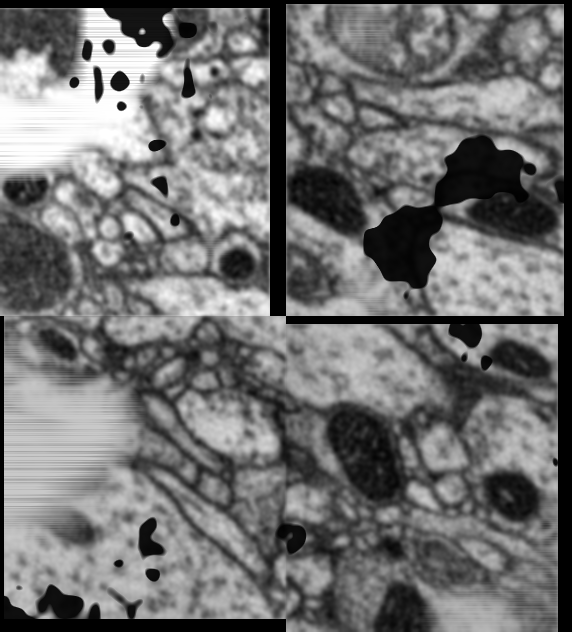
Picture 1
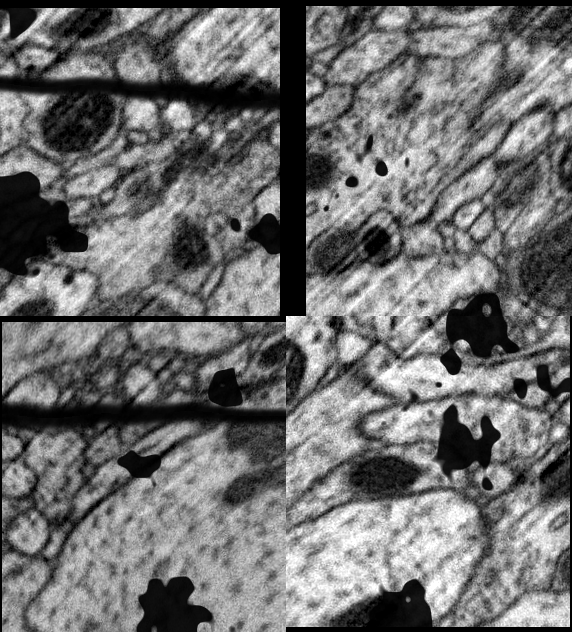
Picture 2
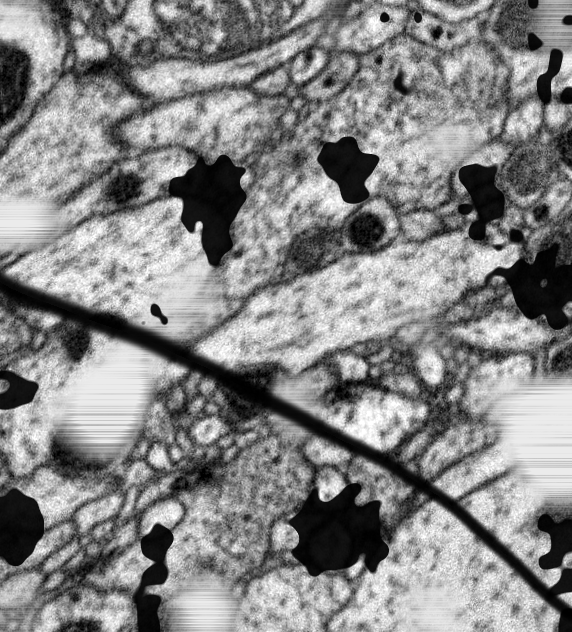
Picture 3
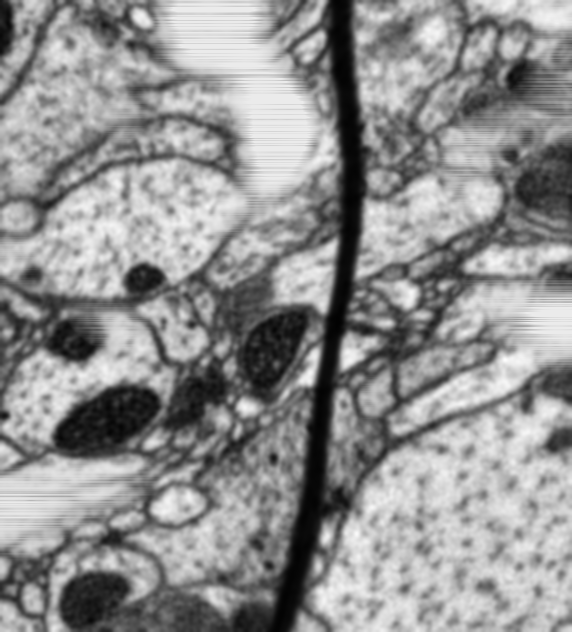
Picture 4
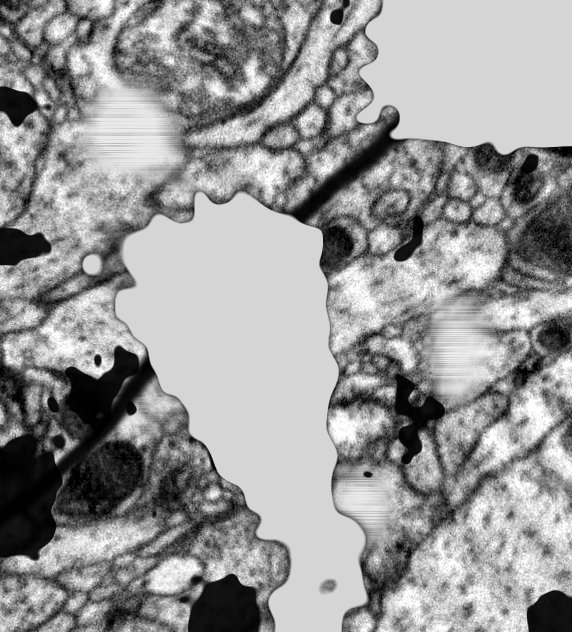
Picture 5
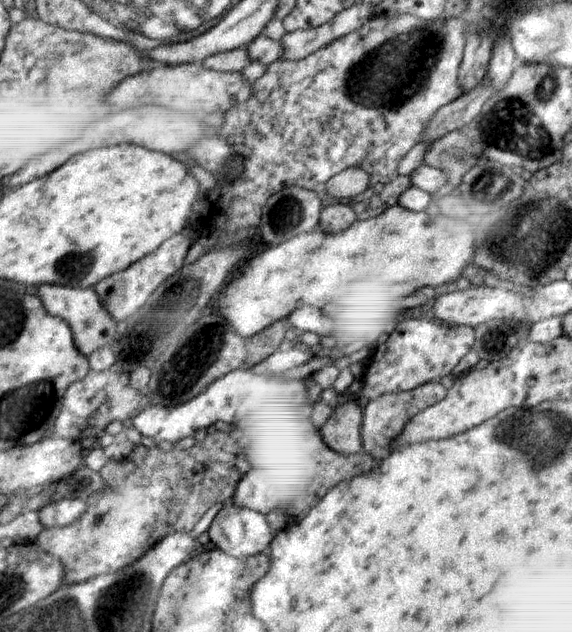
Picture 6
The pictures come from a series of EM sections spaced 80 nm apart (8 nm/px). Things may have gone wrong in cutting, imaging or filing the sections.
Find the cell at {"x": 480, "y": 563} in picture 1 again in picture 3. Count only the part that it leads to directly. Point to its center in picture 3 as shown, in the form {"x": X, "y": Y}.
{"x": 88, "y": 518}

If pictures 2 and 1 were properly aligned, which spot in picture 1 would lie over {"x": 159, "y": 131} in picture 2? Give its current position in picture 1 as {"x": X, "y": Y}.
{"x": 429, "y": 510}

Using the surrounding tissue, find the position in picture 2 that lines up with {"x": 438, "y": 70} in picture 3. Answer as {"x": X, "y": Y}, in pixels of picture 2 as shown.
{"x": 452, "y": 77}

